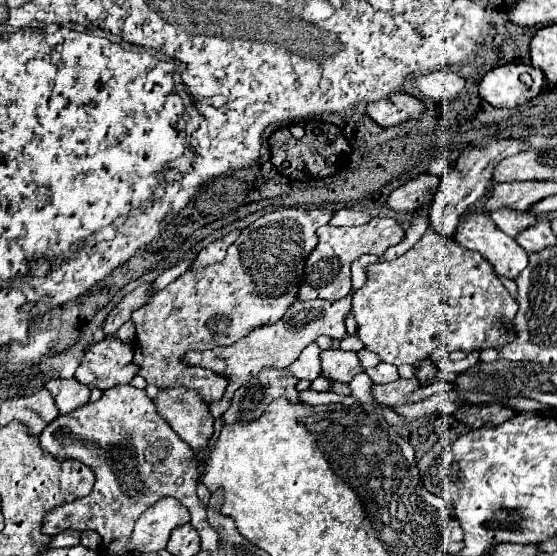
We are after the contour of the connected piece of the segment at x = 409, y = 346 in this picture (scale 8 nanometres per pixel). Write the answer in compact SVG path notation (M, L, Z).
M427 229L427 231L425 231L425 235L423 235L423 237L421 237L421 241L417 241L417 243L415 243L415 247L411 247L411 249L409 249L409 251L407 251L407 253L405 253L405 255L401 255L401 257L399 257L399 259L393 259L393 261L383 261L383 263L375 263L375 264L371 264L371 265L369 265L369 267L367 267L367 275L369 275L369 279L367 279L367 283L365 283L365 285L363 285L363 287L361 287L361 289L359 289L359 291L357 291L357 293L355 293L355 295L353 295L353 317L355 317L355 321L357 321L357 335L359 335L359 339L361 339L361 341L363 341L363 343L365 343L365 347L367 347L367 349L369 349L369 351L375 351L375 353L379 353L379 357L381 357L381 361L385 361L385 363L393 363L393 365L395 365L395 366L396 366L396 367L397 367L397 368L398 368L398 373L399 373L399 367L401 367L401 365L416 365L416 363L419 363L419 361L423 361L423 359L429 359L429 357L431 357L431 353L433 353L433 351L435 351L435 347L441 347L441 345L447 345L447 347L449 347L449 349L451 349L451 351L463 351L463 353L465 353L465 355L469 355L469 353L473 353L473 351L483 351L483 349L489 349L489 347L503 347L503 345L507 345L507 343L511 343L511 341L513 341L513 339L515 339L515 333L511 333L511 331L509 331L509 329L507 329L507 327L505 327L505 325L503 325L503 319L513 319L513 317L515 317L515 313L517 313L517 305L515 305L515 299L513 299L513 297L511 297L511 295L509 295L509 291L507 291L507 289L505 289L505 285L503 285L503 283L501 283L501 281L499 281L499 277L497 277L497 273L495 273L495 271L493 271L493 267L491 267L491 263L489 263L489 261L487 261L487 259L483 259L483 255L481 255L481 253L475 253L475 251L469 251L469 249L463 249L463 247L461 247L461 245L457 245L457 241L455 241L455 239L445 239L445 237L439 237L439 233L435 233L435 231L433 231L433 229Z

